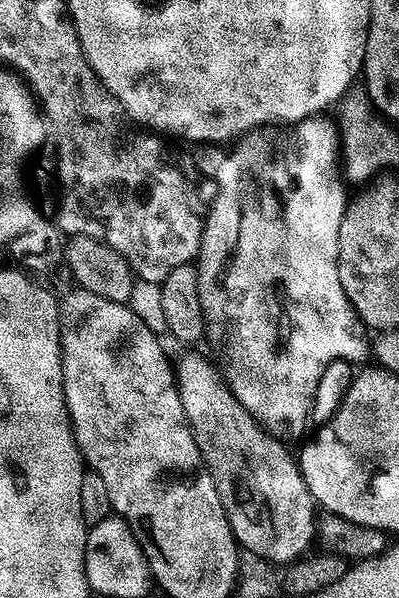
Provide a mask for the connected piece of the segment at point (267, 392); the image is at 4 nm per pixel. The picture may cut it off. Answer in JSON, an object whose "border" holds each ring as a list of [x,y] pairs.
{"border":[[[326,115],[307,116],[302,120],[293,122],[292,128],[294,130],[290,133],[290,138],[287,139],[286,145],[274,146],[274,137],[265,128],[257,127],[250,129],[249,132],[243,133],[241,137],[233,142],[232,148],[234,150],[227,152],[222,158],[220,167],[218,168],[218,176],[216,184],[218,184],[218,194],[214,197],[214,202],[210,205],[210,210],[205,210],[204,224],[202,227],[202,236],[198,243],[198,251],[196,254],[196,270],[198,272],[198,299],[202,309],[202,324],[204,326],[204,341],[205,344],[210,344],[210,349],[214,352],[213,360],[220,366],[220,376],[226,382],[226,386],[230,388],[230,394],[250,412],[251,416],[258,421],[259,425],[270,433],[271,436],[279,439],[287,439],[286,437],[298,437],[306,429],[306,412],[314,405],[314,396],[318,393],[318,384],[322,381],[322,376],[326,373],[326,368],[329,367],[333,361],[362,361],[365,357],[369,358],[372,353],[372,341],[368,336],[368,330],[363,325],[362,320],[359,319],[357,311],[352,307],[352,303],[348,299],[348,295],[344,295],[344,287],[340,283],[340,271],[338,270],[338,244],[340,243],[340,223],[344,219],[344,211],[346,210],[346,203],[348,200],[348,192],[342,186],[344,184],[343,178],[340,176],[340,134],[337,124],[333,120],[330,121]]]}

